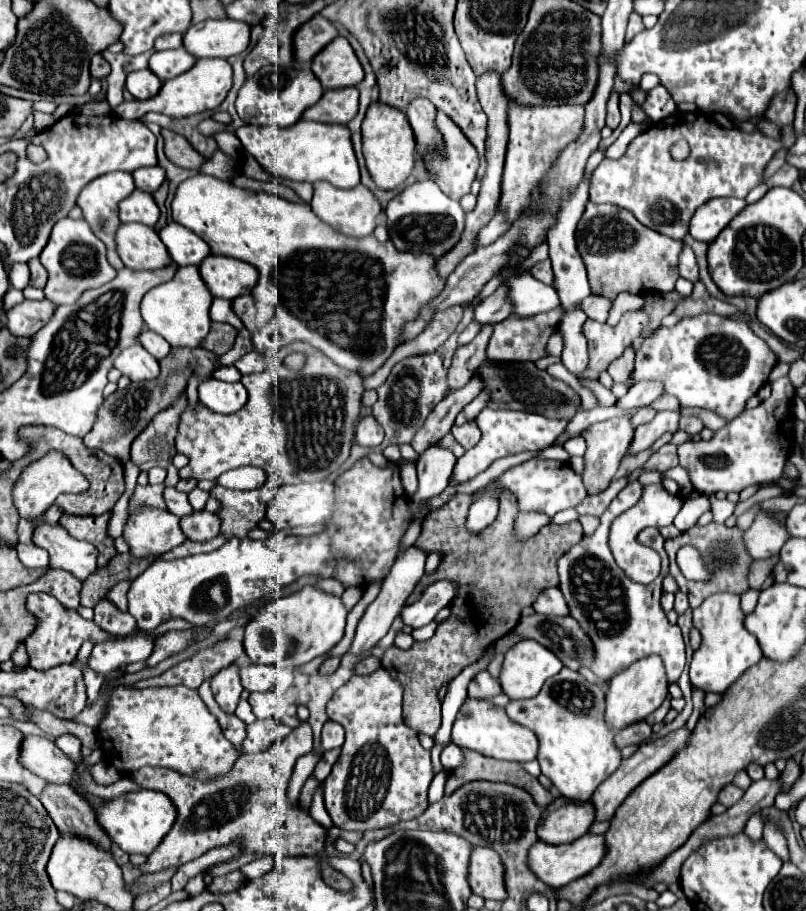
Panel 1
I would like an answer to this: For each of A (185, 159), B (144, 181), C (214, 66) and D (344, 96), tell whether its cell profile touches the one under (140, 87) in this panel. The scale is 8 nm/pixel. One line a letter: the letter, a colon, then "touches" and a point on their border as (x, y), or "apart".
A: apart
B: apart
C: touches (152, 96)
D: apart

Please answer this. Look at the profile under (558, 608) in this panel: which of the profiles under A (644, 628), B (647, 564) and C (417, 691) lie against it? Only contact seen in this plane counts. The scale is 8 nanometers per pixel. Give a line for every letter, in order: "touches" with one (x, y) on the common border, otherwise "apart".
A: touches (564, 599)
B: apart
C: touches (541, 591)

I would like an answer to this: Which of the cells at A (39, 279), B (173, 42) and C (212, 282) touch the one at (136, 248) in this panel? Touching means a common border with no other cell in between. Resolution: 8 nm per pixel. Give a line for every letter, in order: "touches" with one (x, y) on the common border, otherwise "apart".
A: apart
B: apart
C: apart

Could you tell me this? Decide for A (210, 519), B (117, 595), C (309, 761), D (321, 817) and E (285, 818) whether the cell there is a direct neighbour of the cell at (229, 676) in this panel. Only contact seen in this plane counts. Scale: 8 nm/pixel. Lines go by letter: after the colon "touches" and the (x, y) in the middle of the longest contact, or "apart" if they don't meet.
A: apart
B: apart
C: apart
D: apart
E: apart

